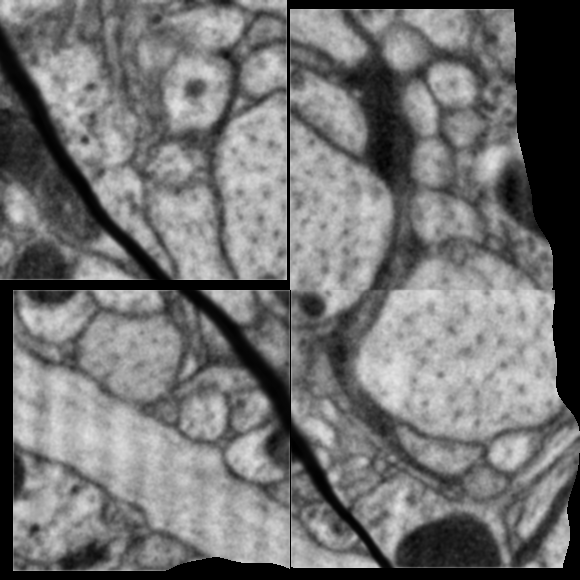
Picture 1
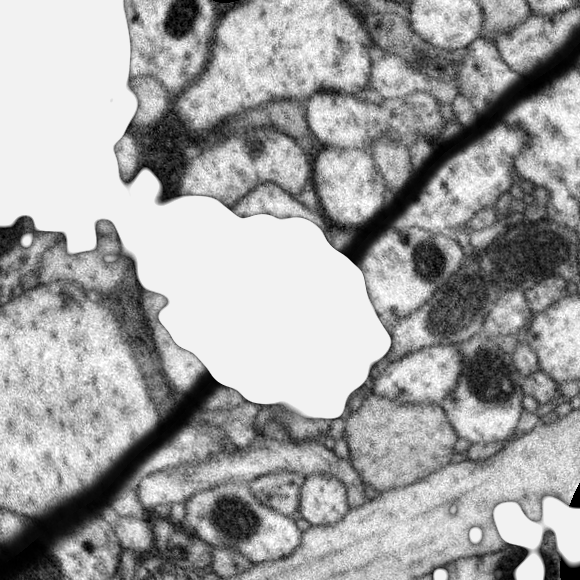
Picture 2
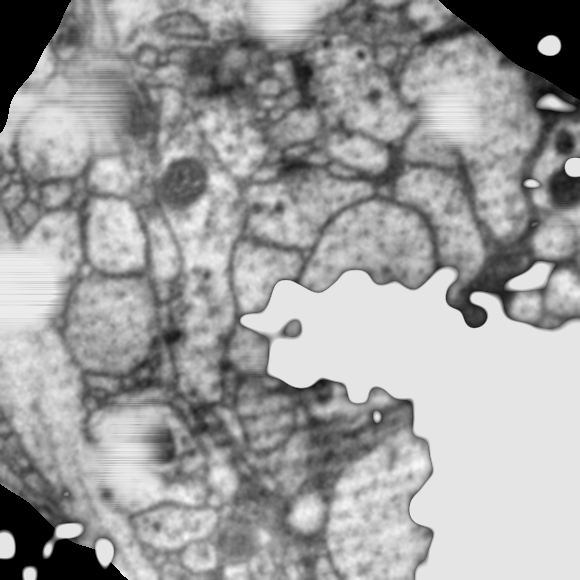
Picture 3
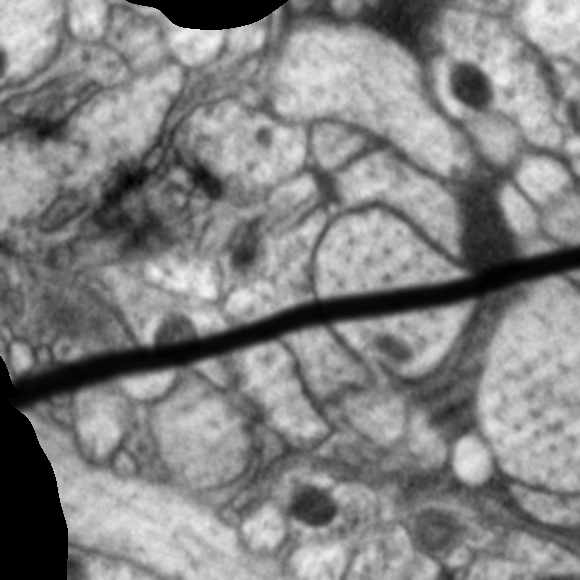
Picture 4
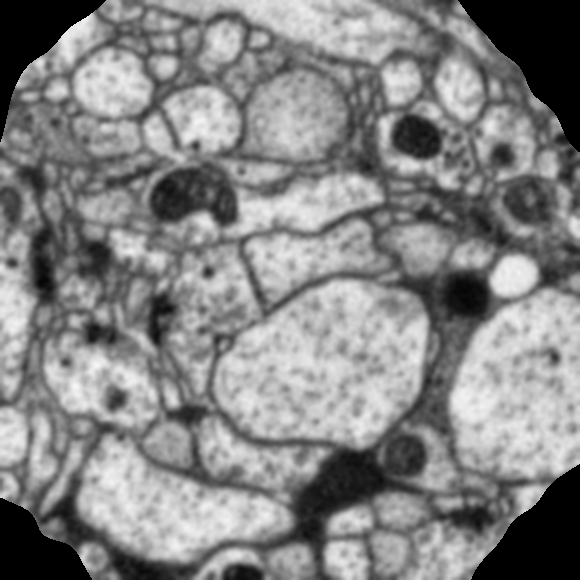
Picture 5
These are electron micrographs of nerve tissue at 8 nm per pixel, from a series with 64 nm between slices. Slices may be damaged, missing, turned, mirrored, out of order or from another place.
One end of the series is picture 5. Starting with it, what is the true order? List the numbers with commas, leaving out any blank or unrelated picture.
5, 4, 3, 2, 1

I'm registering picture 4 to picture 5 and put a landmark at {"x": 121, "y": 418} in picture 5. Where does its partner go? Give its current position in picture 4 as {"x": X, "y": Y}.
{"x": 279, "y": 132}

